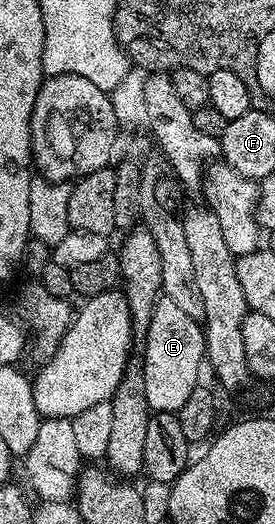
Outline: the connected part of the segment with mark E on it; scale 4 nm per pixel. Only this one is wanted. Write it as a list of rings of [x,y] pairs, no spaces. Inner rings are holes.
[[[160,296],[155,305],[151,329],[147,334],[145,342],[145,359],[143,366],[143,378],[145,379],[145,391],[147,405],[152,412],[158,413],[177,413],[189,399],[190,392],[194,391],[199,384],[201,377],[199,373],[206,356],[206,332],[202,324],[193,316],[186,314],[184,310],[173,299]]]

